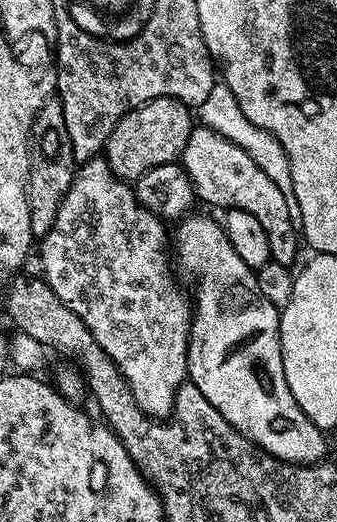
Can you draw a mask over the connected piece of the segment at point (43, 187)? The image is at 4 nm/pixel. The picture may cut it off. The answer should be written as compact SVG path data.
M51 97L39 109L33 122L33 134L29 137L29 180L27 181L27 209L31 209L31 233L44 237L55 225L55 213L71 189L75 174L75 160L71 137L67 137L67 121L63 121L61 101Z

